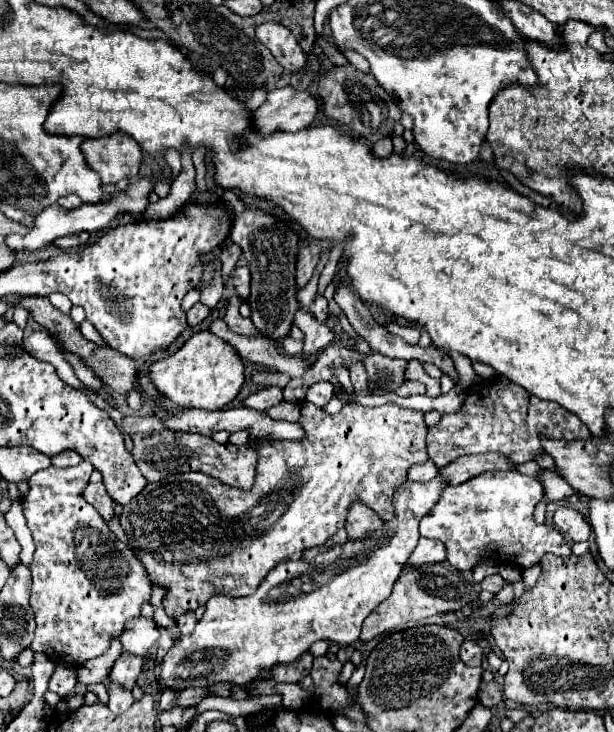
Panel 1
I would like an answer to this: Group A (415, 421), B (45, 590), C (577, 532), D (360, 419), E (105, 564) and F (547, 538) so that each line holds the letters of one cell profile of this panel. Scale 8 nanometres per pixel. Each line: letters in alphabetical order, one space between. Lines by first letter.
A D
B E
C
F

